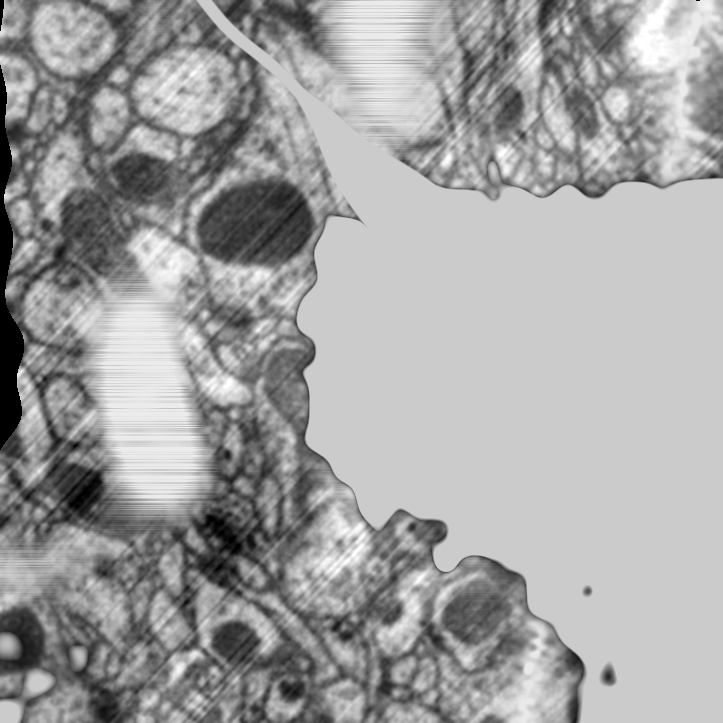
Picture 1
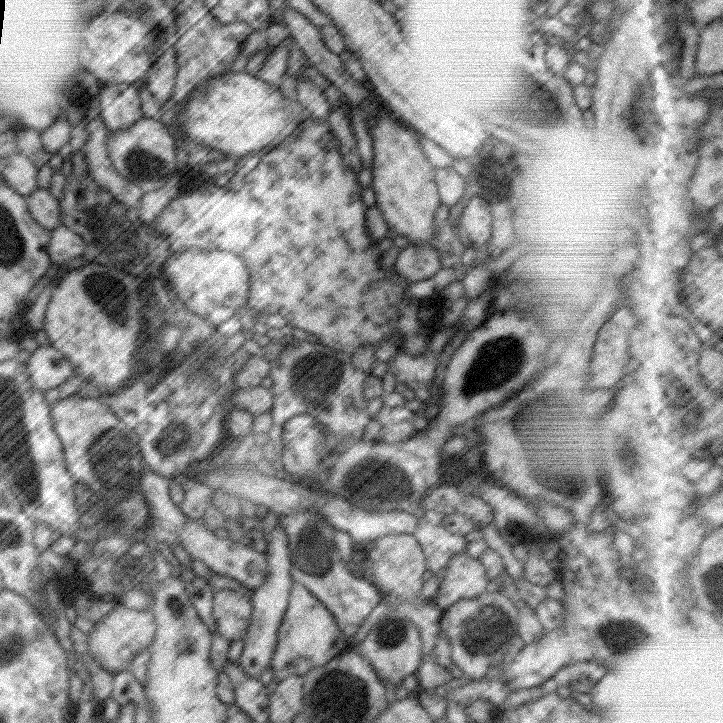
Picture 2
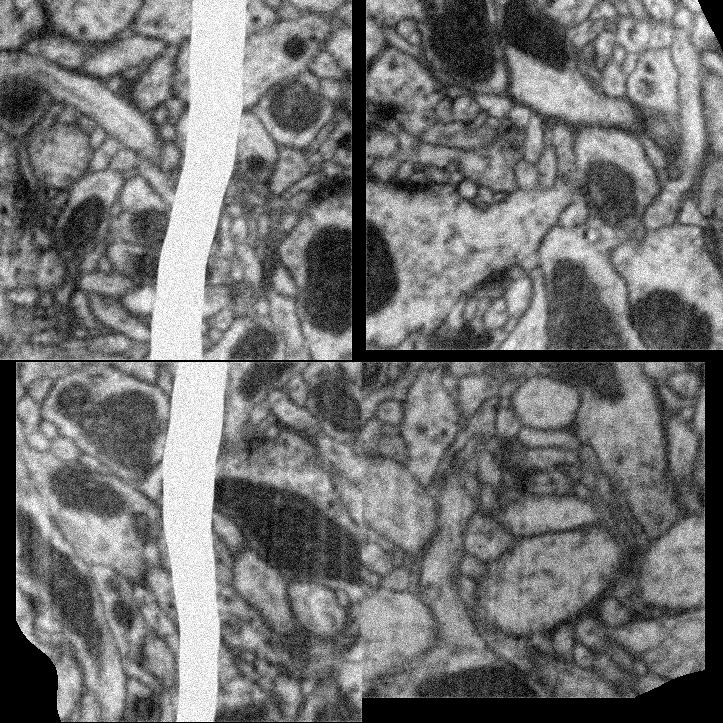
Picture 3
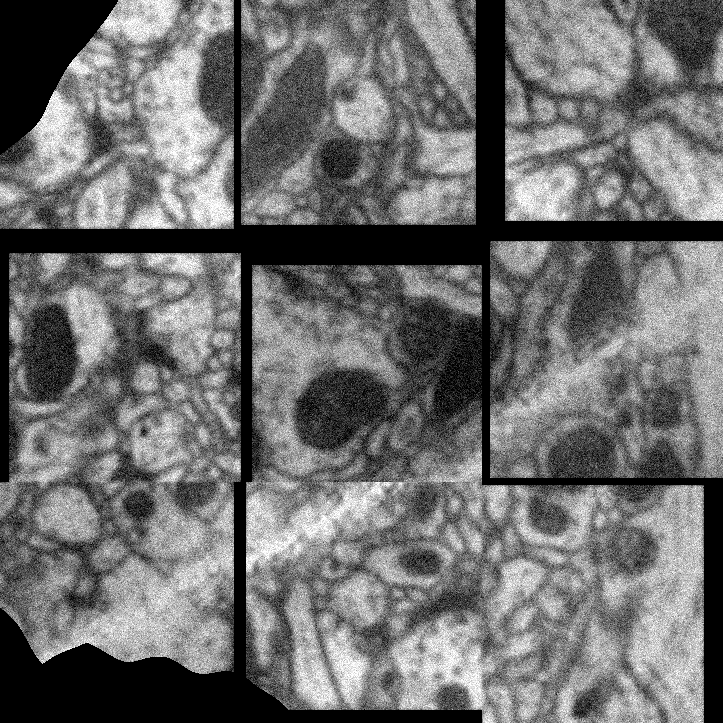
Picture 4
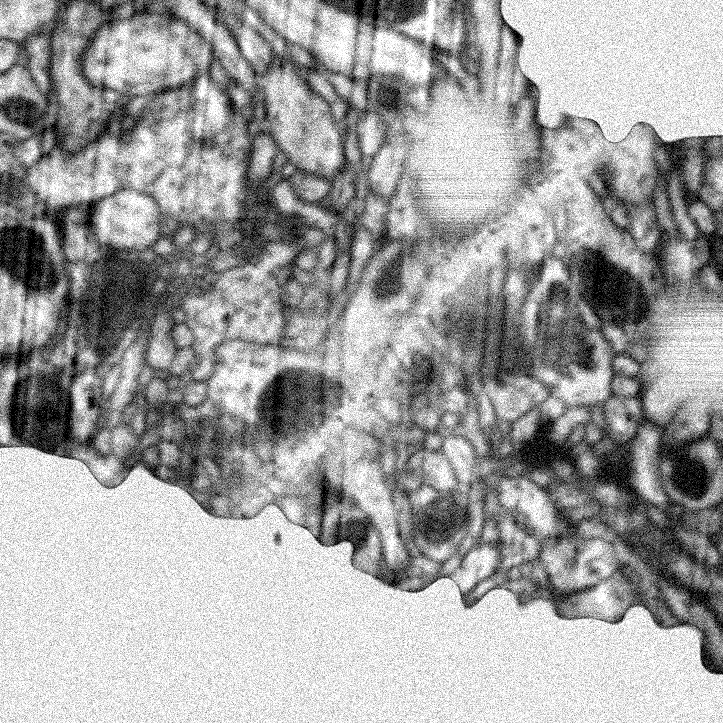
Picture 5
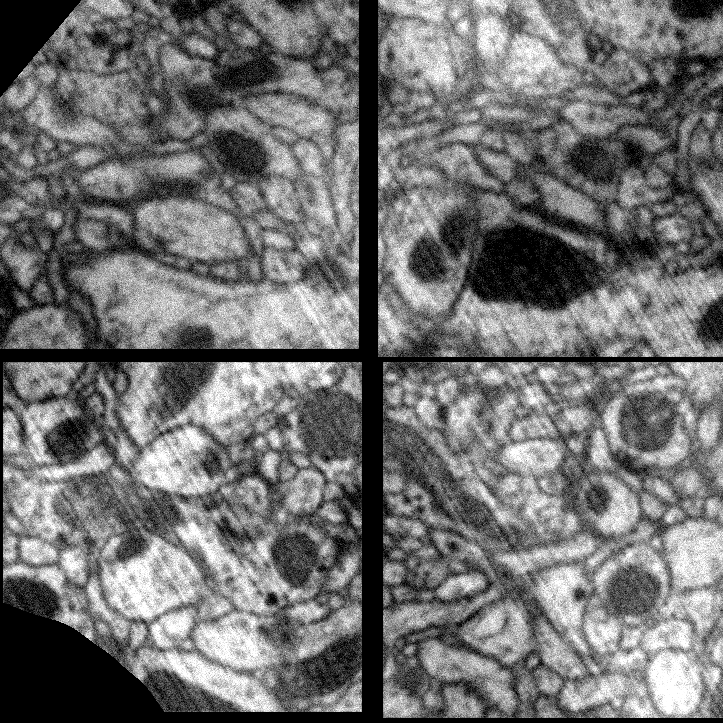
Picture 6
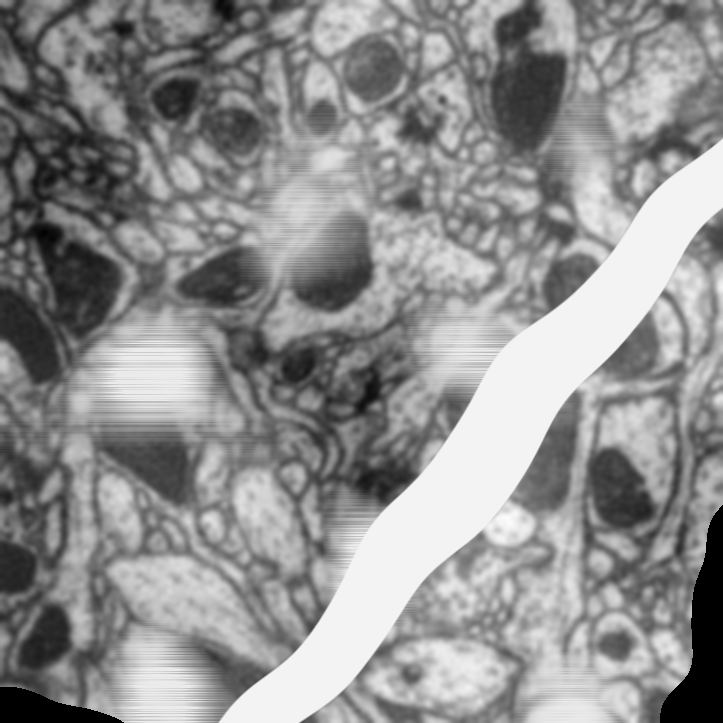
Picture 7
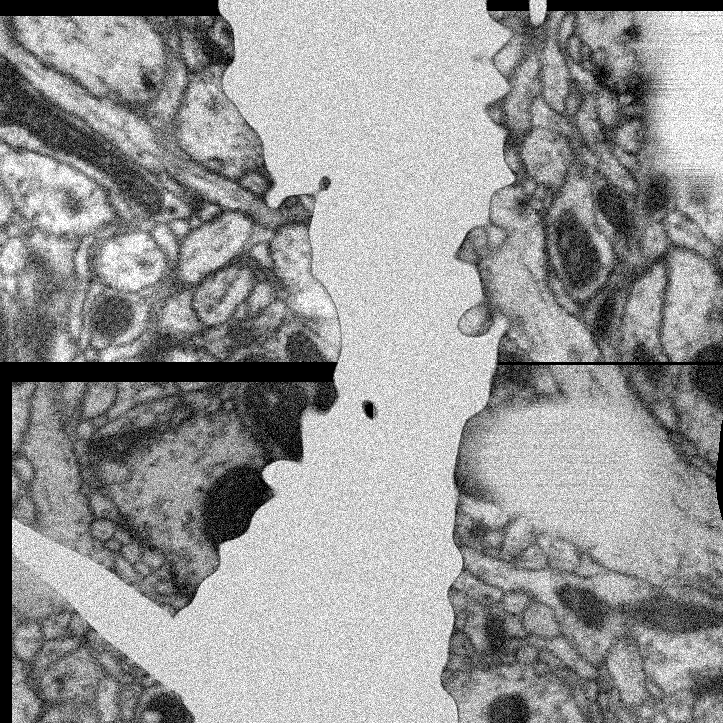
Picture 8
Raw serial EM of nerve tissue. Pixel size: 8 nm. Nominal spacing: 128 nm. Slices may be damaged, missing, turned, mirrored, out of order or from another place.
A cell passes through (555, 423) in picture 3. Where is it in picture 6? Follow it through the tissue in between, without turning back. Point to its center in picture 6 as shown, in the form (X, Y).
(186, 462)

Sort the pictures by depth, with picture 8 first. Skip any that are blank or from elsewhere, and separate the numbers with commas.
8, 4, 3, 7, 5, 2, 6, 1

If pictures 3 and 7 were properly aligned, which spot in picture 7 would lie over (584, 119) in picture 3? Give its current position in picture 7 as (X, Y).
(602, 222)

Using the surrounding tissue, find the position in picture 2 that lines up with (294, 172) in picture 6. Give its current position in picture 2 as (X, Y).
(506, 214)

